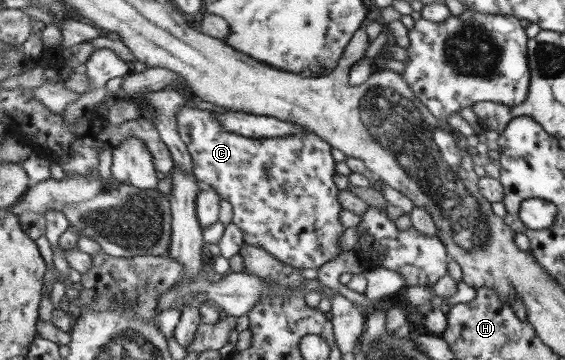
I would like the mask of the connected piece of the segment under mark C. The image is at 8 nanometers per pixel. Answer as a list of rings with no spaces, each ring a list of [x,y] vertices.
[[[182,90],[182,95],[186,97],[186,106],[178,114],[178,131],[192,155],[194,174],[204,185],[216,188],[222,198],[232,205],[232,221],[244,231],[244,242],[260,245],[276,259],[301,270],[318,269],[334,260],[343,251],[338,242],[346,228],[338,220],[343,207],[341,190],[336,184],[336,160],[330,143],[316,133],[288,138],[250,138],[230,132],[214,111],[192,108],[196,97],[190,91]]]

